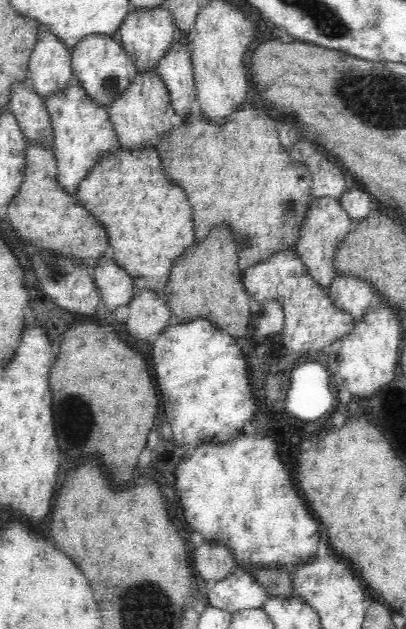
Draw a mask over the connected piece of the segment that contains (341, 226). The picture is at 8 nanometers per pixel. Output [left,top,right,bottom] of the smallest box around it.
[296,197,352,292]

